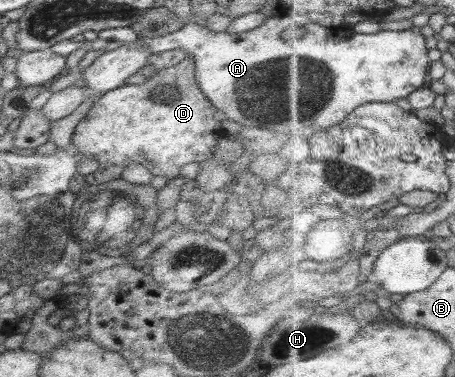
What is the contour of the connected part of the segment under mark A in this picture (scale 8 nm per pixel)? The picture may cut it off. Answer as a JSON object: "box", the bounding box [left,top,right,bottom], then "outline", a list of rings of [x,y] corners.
{"box":[97,18,432,151],"outline":[[[268,18],[264,24],[253,28],[252,30],[247,30],[243,33],[238,34],[228,34],[226,31],[215,32],[208,29],[208,27],[203,27],[194,23],[188,23],[184,25],[180,30],[176,32],[171,32],[166,34],[166,36],[153,36],[152,38],[146,38],[145,36],[138,36],[134,32],[133,28],[118,27],[118,28],[108,28],[105,30],[100,30],[97,32],[99,38],[102,40],[107,40],[110,45],[119,45],[123,43],[135,43],[138,41],[143,45],[146,45],[150,50],[151,54],[156,54],[159,52],[166,52],[166,50],[182,49],[186,52],[187,57],[192,57],[196,64],[196,79],[198,80],[198,87],[202,90],[202,93],[206,95],[206,98],[212,102],[218,111],[222,111],[225,114],[225,118],[228,120],[233,120],[238,122],[243,127],[266,127],[270,130],[284,131],[289,137],[291,143],[297,148],[303,145],[303,151],[311,143],[312,138],[320,130],[328,130],[329,128],[334,128],[346,122],[346,119],[361,106],[366,103],[370,104],[372,102],[396,102],[400,98],[409,98],[414,92],[421,90],[428,86],[430,81],[429,75],[432,68],[432,58],[430,58],[430,48],[428,48],[428,42],[426,42],[426,36],[422,34],[420,27],[413,26],[411,29],[404,31],[394,31],[394,30],[381,30],[378,33],[373,34],[360,34],[355,32],[354,29],[350,27],[330,27],[328,29],[322,29],[318,27],[310,26],[304,31],[292,32],[290,34],[282,24],[281,20],[278,18]]]}

